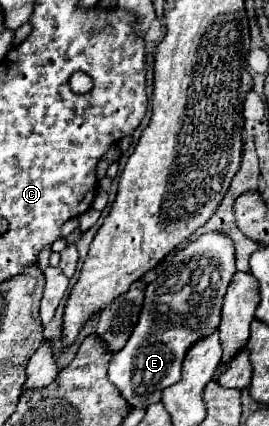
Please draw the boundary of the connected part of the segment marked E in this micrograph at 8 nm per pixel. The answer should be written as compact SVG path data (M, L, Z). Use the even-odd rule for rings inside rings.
M209 232L199 236L195 242L191 242L185 250L177 252L171 264L167 266L167 270L159 274L153 282L149 282L145 290L145 302L143 302L139 322L131 332L131 338L127 340L127 344L109 362L109 380L127 398L131 408L147 408L149 404L159 402L161 390L175 384L181 378L181 362L187 348L197 340L205 338L209 332L213 332L219 326L221 302L233 272L235 272L235 254L233 254L231 240L227 236L221 236L219 232ZM185 286L191 290L191 294L187 294L187 304L183 306Z

